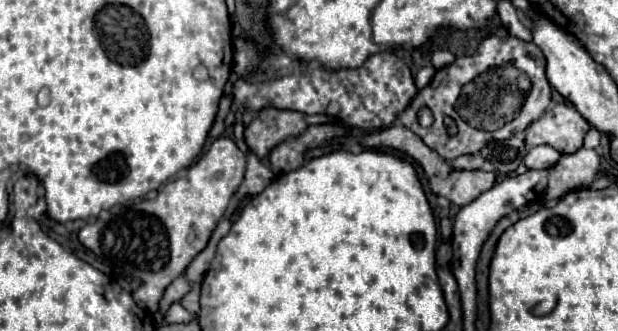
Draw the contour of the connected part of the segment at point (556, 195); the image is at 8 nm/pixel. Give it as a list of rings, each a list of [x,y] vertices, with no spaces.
[[[579,149],[571,155],[561,155],[559,163],[549,169],[545,199],[561,199],[569,191],[587,189],[599,171],[597,149]]]

